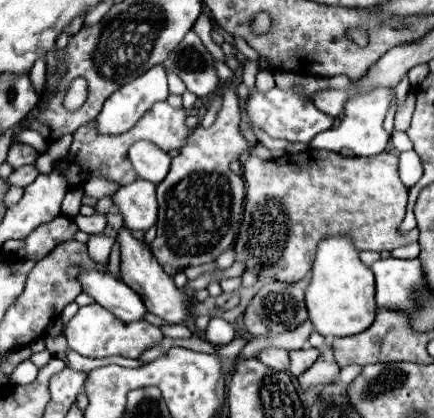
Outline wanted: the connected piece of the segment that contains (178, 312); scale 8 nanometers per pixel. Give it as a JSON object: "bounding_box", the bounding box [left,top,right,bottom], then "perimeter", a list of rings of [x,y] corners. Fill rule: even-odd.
{"bounding_box":[117,227,189,325],"perimeter":[[[123,227],[117,235],[117,241],[121,243],[121,279],[141,297],[141,301],[145,303],[147,311],[161,317],[163,321],[167,321],[169,325],[179,325],[185,321],[185,317],[189,315],[189,297],[183,289],[175,287],[173,277],[167,275],[163,271],[163,267],[159,265],[159,261],[155,261],[155,257],[149,253],[151,249],[135,239],[127,227]]]}

